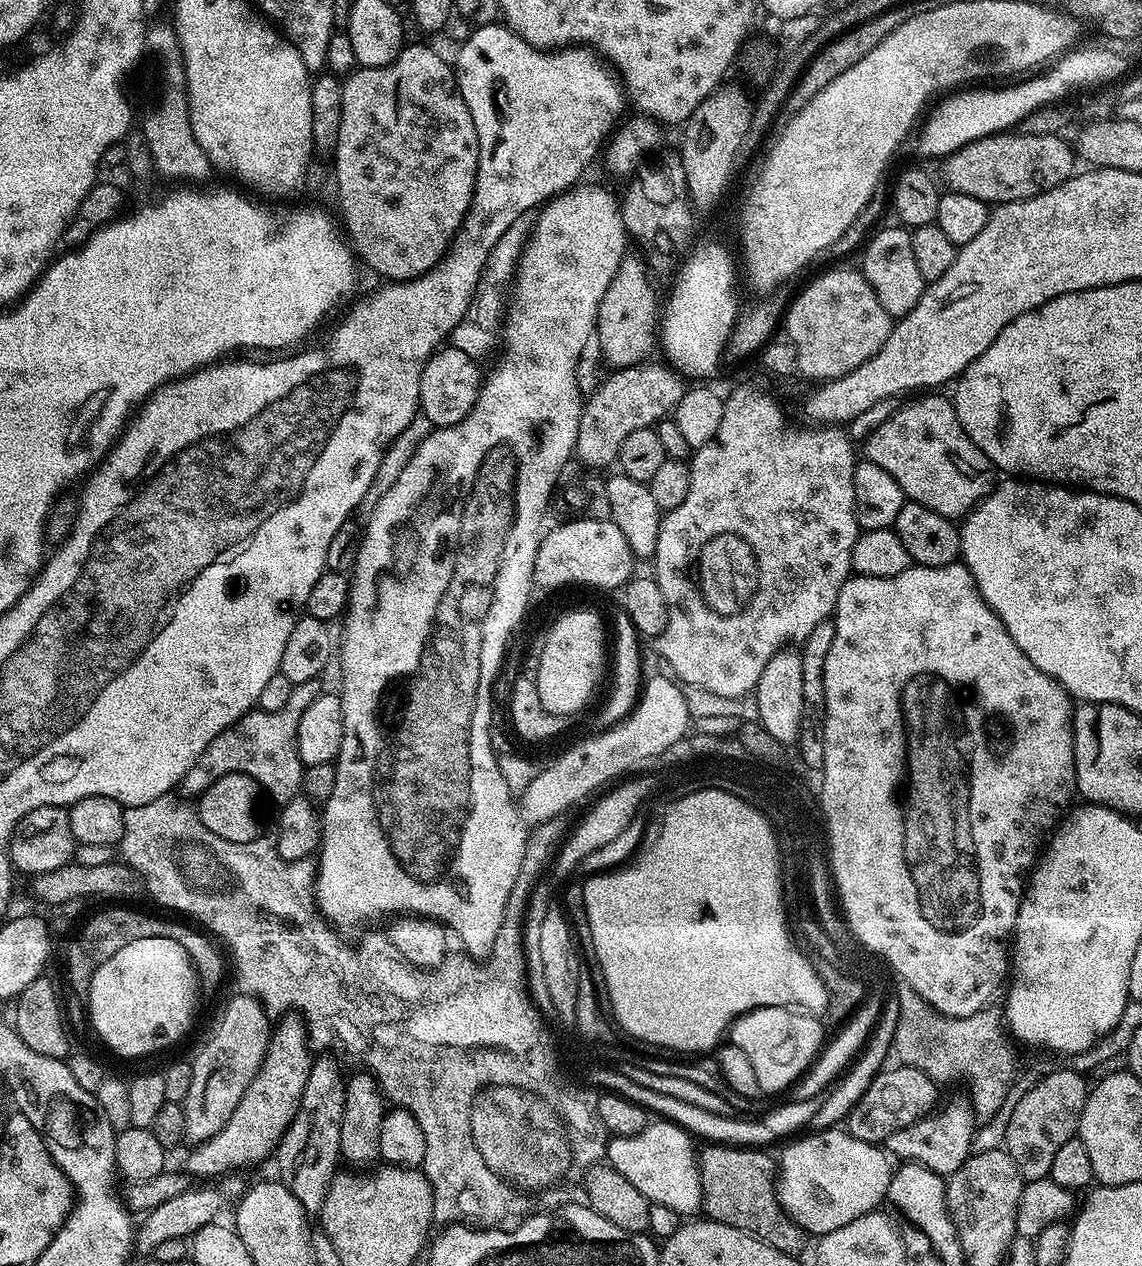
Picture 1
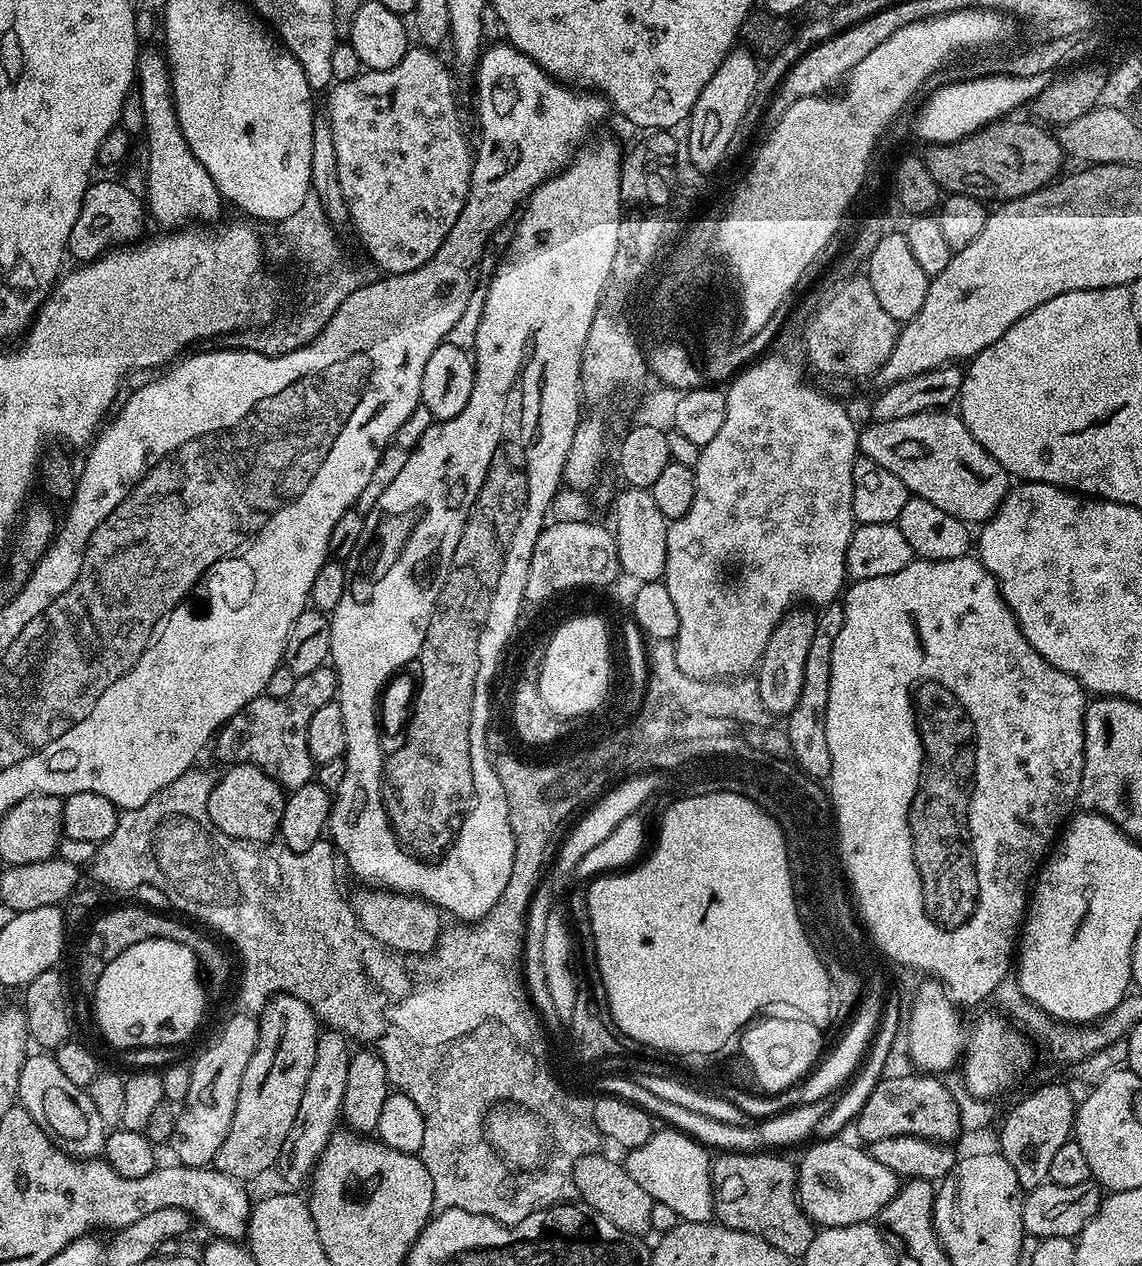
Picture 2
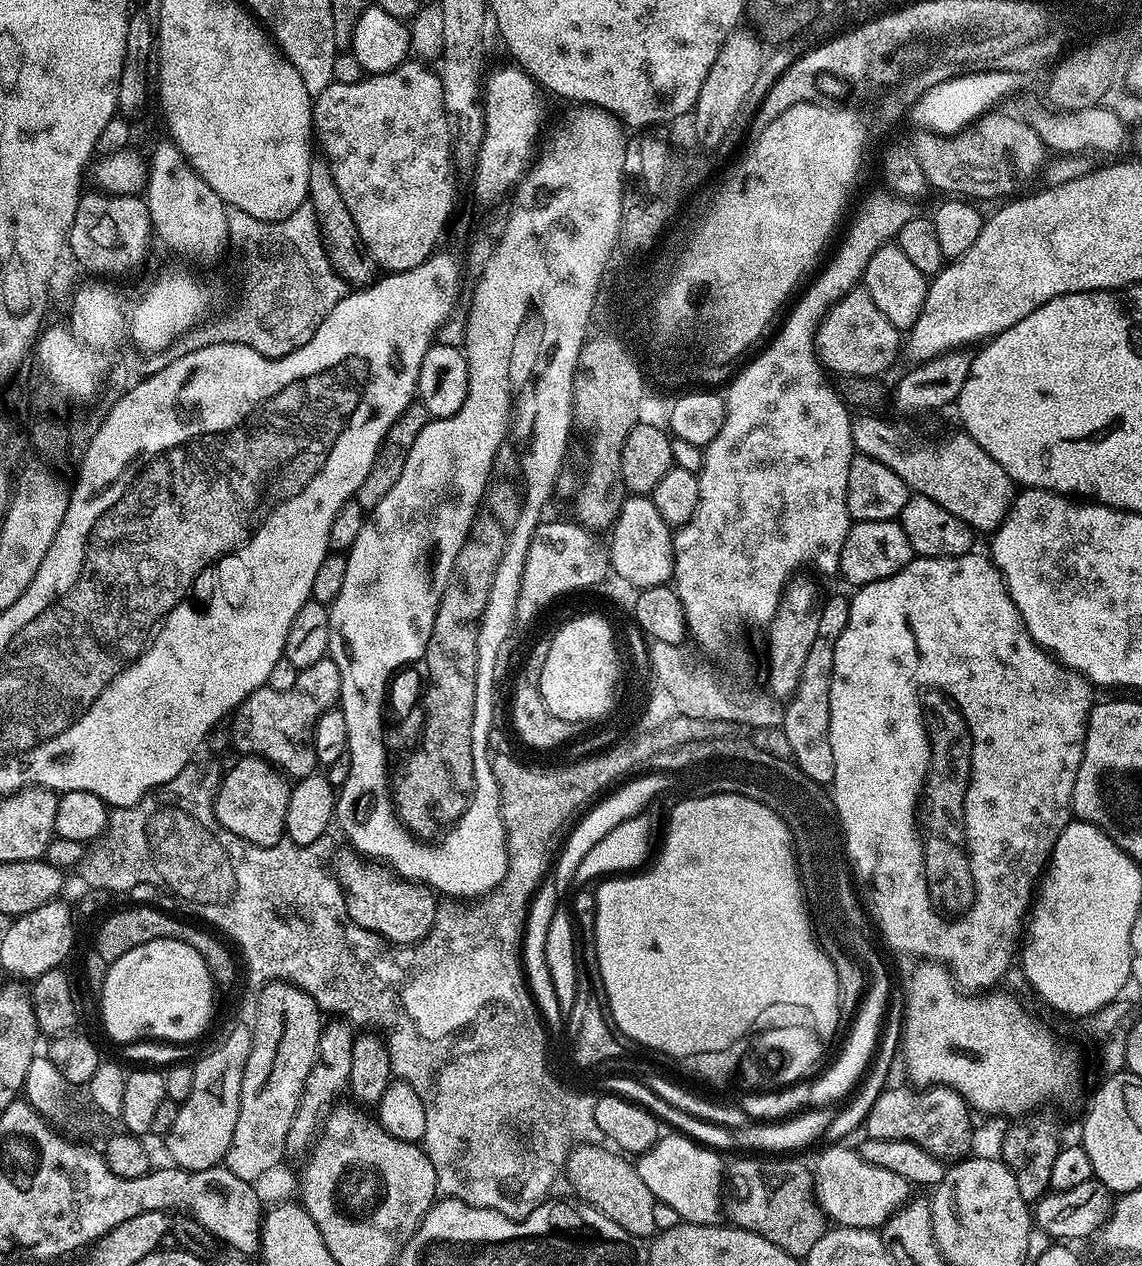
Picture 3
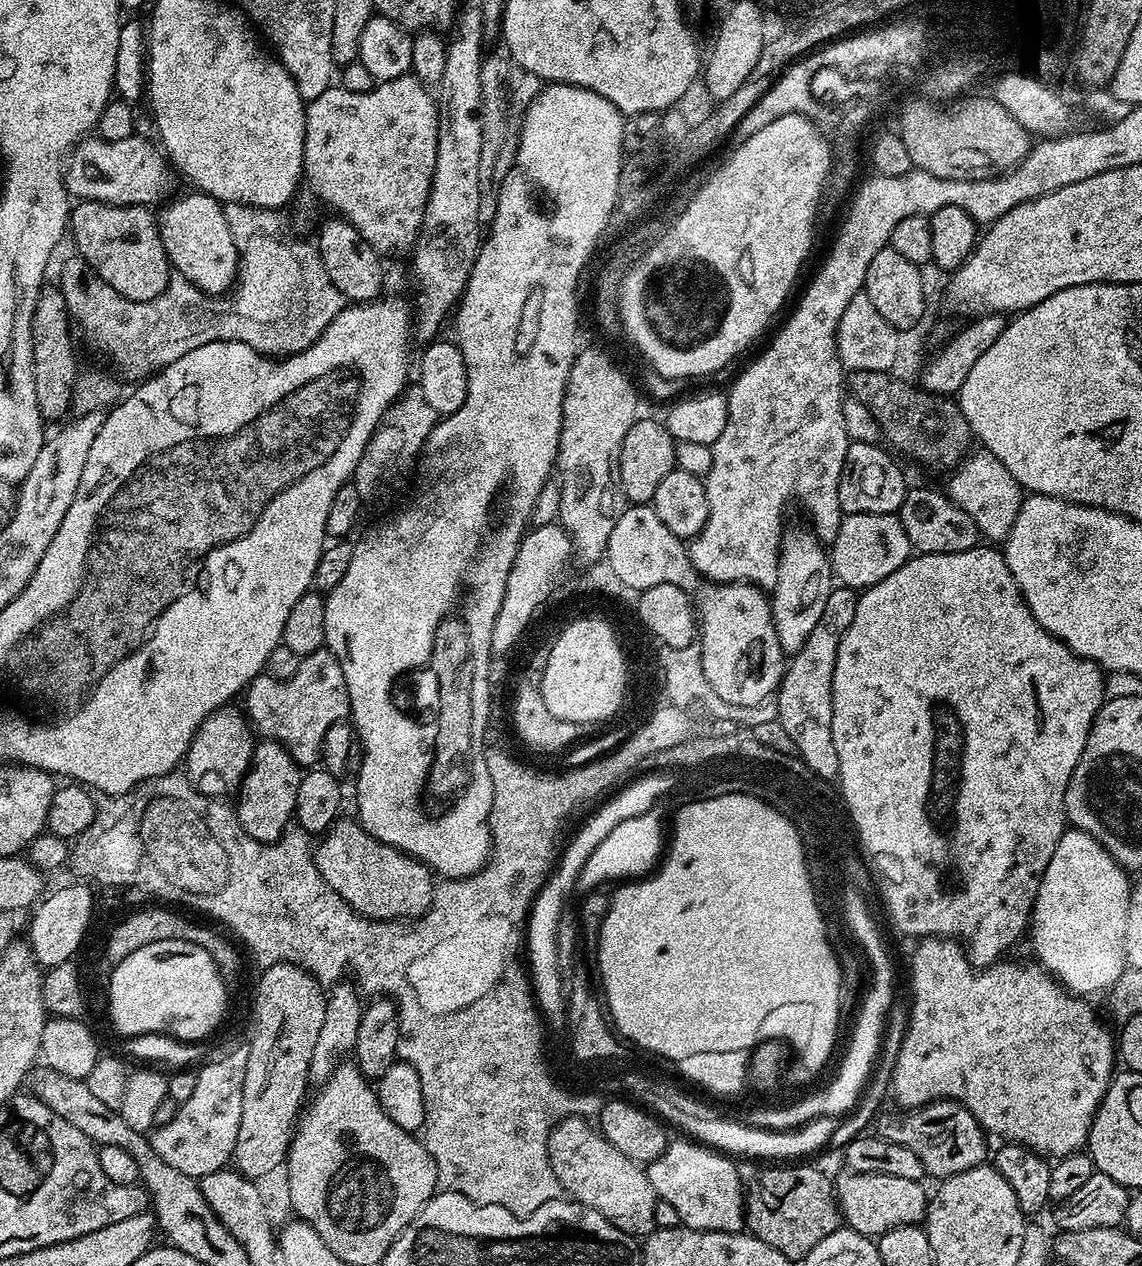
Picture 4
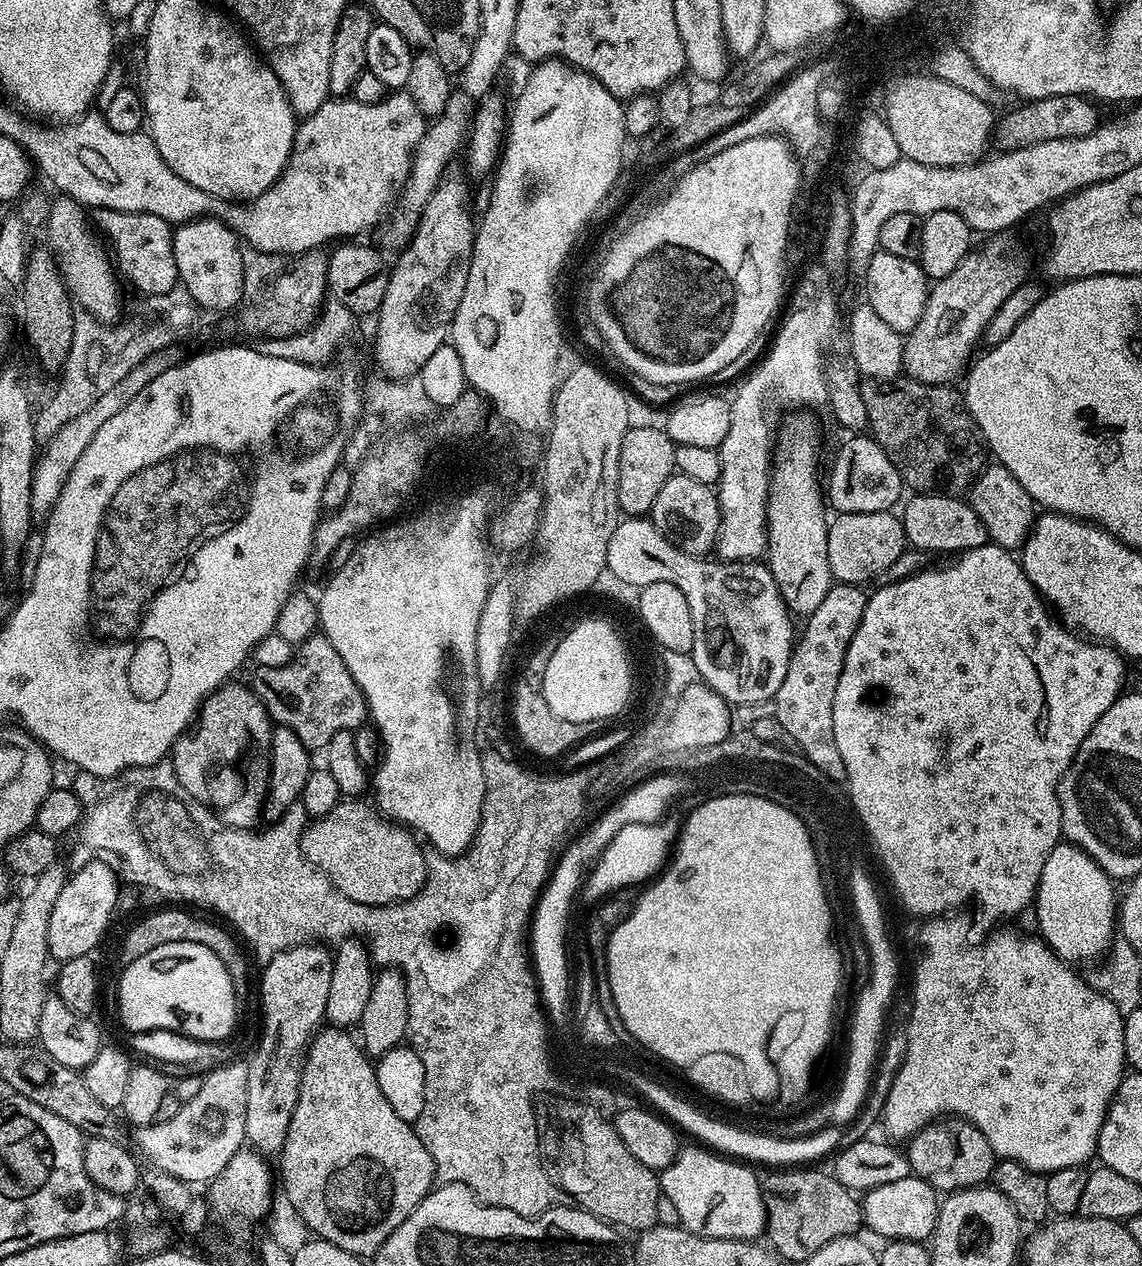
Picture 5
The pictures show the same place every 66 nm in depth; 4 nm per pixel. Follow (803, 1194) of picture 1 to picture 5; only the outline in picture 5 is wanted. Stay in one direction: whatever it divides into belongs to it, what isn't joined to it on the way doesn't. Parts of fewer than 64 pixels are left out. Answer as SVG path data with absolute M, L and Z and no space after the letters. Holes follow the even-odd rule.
M917 1176L898 1178L898 1182L886 1182L870 1189L862 1196L862 1220L872 1232L884 1236L885 1241L914 1240L924 1242L936 1228L940 1200L935 1188Z

